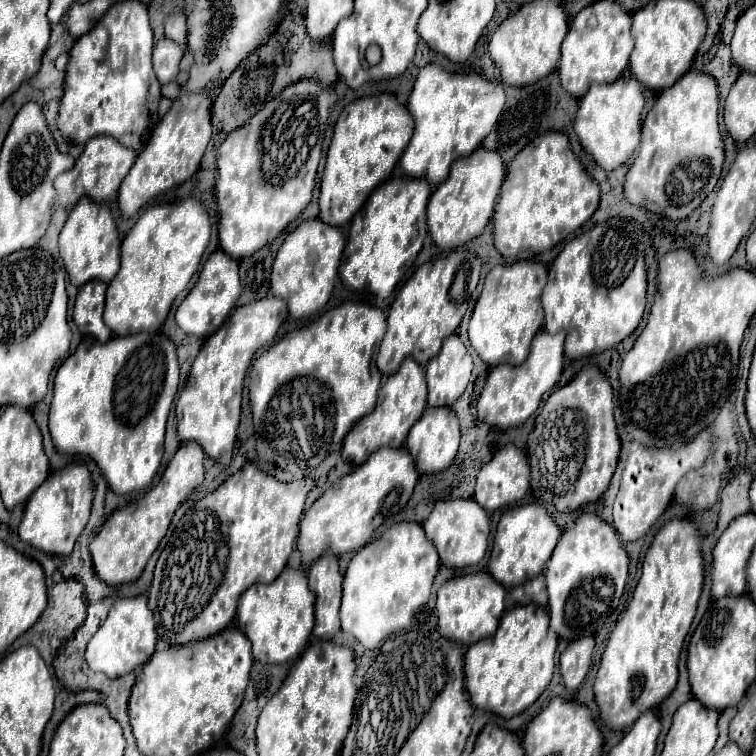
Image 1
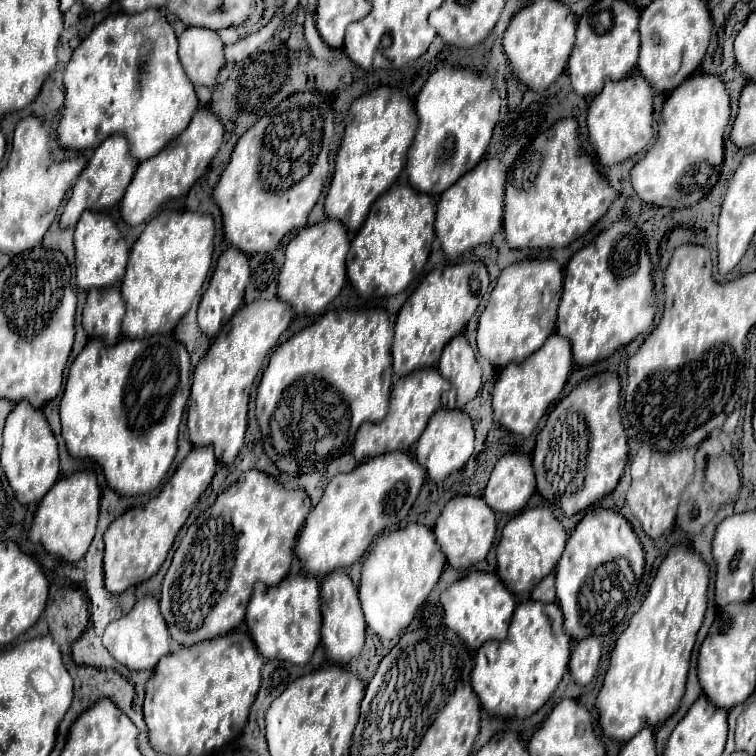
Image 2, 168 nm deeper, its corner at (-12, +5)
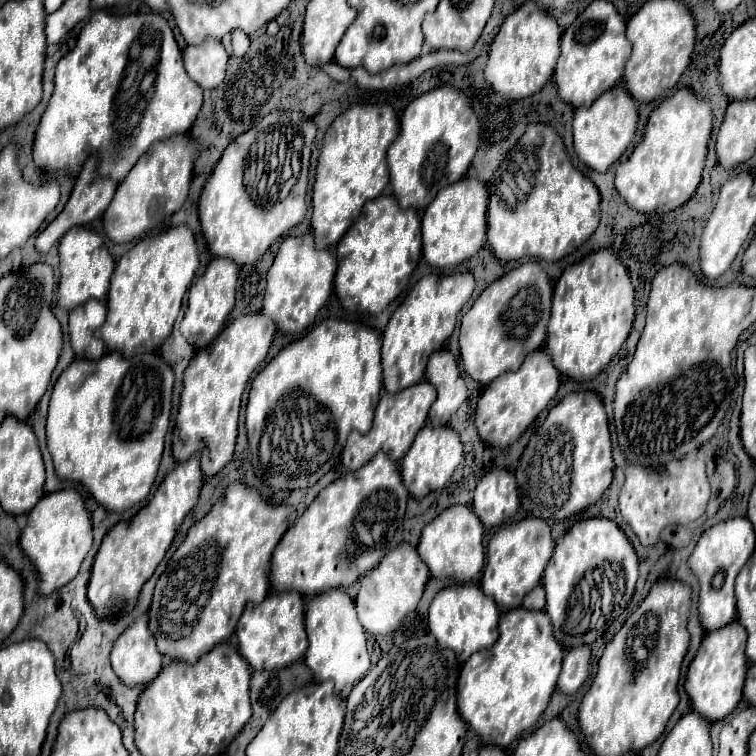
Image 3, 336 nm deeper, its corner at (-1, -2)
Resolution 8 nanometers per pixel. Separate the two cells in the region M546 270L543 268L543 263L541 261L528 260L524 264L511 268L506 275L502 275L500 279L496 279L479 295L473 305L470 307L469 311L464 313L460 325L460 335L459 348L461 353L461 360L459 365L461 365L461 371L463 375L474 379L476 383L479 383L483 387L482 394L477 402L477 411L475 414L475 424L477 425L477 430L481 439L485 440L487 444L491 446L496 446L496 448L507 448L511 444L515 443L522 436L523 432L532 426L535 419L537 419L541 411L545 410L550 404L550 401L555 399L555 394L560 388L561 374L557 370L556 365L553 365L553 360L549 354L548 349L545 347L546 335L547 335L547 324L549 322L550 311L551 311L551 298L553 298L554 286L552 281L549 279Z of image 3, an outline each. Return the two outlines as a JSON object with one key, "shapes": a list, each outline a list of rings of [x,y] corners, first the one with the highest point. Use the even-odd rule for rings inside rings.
{"shapes":[[[[528,260],[511,268],[479,295],[460,325],[461,371],[484,387],[521,366],[525,357],[544,348],[554,286],[541,261]]],[[[546,347],[536,349],[525,357],[521,366],[484,386],[477,402],[475,424],[481,439],[496,448],[507,448],[532,426],[541,411],[545,410],[560,388],[561,374],[553,365]]]]}

